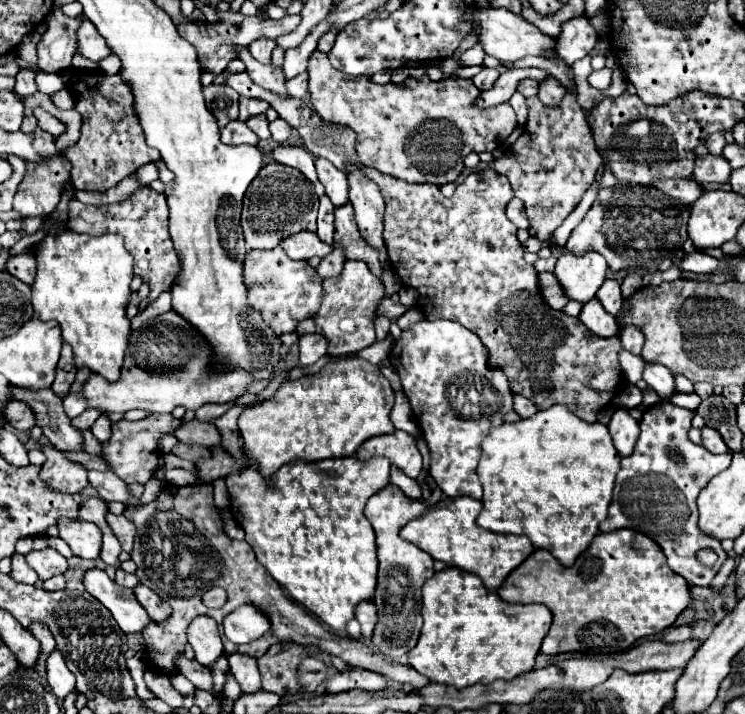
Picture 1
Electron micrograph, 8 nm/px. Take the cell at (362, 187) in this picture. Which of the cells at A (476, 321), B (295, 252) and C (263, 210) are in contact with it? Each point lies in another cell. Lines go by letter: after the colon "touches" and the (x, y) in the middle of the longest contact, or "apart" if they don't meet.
A: touches (379, 192)
B: apart
C: apart

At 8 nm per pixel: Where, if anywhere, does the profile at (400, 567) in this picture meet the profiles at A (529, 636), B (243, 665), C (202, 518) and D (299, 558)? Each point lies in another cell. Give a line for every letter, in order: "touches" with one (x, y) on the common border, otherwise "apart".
A: touches (421, 613)
B: apart
C: touches (386, 656)
D: touches (374, 537)

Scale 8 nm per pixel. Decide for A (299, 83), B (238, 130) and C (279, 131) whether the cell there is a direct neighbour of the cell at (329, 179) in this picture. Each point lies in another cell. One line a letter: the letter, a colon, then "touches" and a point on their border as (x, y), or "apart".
A: apart
B: apart
C: apart

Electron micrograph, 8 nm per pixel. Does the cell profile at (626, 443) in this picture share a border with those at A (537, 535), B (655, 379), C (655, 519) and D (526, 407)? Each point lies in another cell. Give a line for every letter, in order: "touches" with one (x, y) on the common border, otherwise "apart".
A: touches (613, 443)
B: apart
C: touches (636, 442)
D: apart

